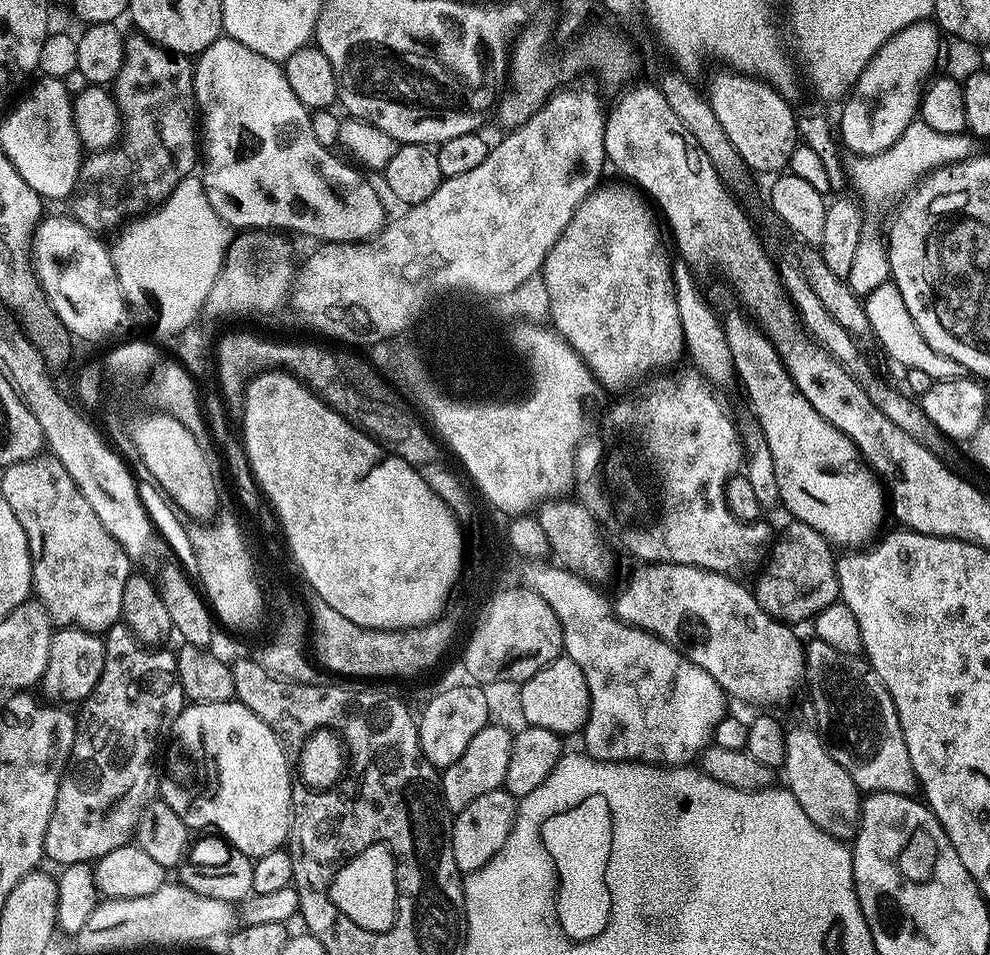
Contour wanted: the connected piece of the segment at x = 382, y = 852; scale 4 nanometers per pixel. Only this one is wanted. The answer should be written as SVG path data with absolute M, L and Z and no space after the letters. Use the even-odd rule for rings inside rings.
M375 844L340 868L329 888L331 902L352 922L371 932L388 932L396 921L399 889L396 887L395 853L387 844Z

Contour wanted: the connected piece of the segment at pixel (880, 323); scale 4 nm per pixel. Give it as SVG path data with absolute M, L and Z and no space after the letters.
M886 283L874 290L864 300L866 318L872 327L871 335L876 336L878 343L884 347L884 352L896 364L901 364L904 370L923 370L934 378L960 378L965 375L964 367L954 358L946 358L946 354L938 354L934 346L926 342L920 333L921 325L910 318L910 310L906 310L906 302L902 302L902 294L894 283Z

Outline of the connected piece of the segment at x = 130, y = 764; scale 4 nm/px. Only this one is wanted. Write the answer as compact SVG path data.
M117 622L108 629L104 636L104 669L102 670L102 678L98 678L98 682L94 686L94 690L83 701L82 708L84 714L80 714L78 718L78 729L76 735L76 743L73 748L74 763L76 769L73 770L72 776L65 775L60 781L60 792L56 795L56 806L52 811L50 826L46 832L44 839L45 857L59 866L67 866L70 864L86 864L91 865L93 862L101 860L106 854L110 854L110 850L118 850L122 846L133 843L132 835L136 832L136 827L140 824L140 818L144 810L147 811L154 800L154 776L152 780L152 759L156 756L156 743L160 740L160 735L164 732L164 727L171 725L180 717L180 711L186 706L184 699L184 691L180 685L180 679L176 673L176 652L170 650L167 652L164 646L145 646L136 639L127 624Z

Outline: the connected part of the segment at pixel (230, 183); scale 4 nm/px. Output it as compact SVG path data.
M221 38L213 42L205 52L201 52L199 56L195 57L192 82L196 95L198 124L202 129L202 156L203 159L204 156L208 159L205 164L204 161L202 164L204 193L210 206L214 206L214 210L220 215L225 225L236 230L284 230L280 228L289 228L292 232L301 232L304 236L313 236L314 239L320 240L316 242L345 245L371 241L385 227L384 204L380 201L375 186L358 169L351 168L344 160L339 160L333 149L322 146L322 142L318 142L318 138L314 138L312 112L305 104L298 102L298 94L294 94L294 90L290 90L290 82L279 63L258 55L236 40Z

